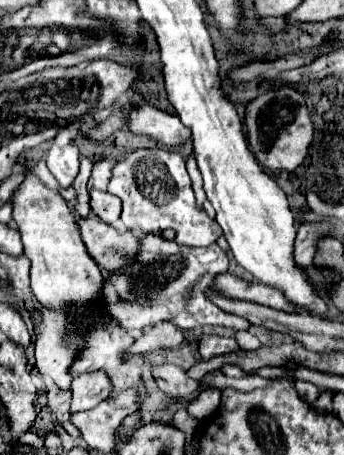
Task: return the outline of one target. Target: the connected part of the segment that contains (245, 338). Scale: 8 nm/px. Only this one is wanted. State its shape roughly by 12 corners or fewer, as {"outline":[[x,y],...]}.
{"outline":[[238,332],[240,348],[258,350],[260,342],[250,332]]}

